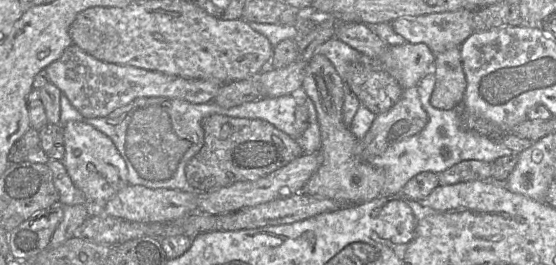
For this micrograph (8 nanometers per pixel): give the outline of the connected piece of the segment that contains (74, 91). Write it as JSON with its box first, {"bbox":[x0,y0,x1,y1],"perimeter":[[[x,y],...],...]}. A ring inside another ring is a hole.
{"bbox":[46,44,221,118],"perimeter":[[[72,44],[62,56],[46,67],[49,81],[65,94],[85,118],[106,117],[114,110],[141,97],[165,97],[193,104],[213,101],[221,84],[200,79],[185,79],[129,65],[107,63],[96,59]]]}

